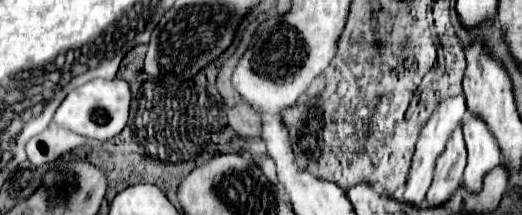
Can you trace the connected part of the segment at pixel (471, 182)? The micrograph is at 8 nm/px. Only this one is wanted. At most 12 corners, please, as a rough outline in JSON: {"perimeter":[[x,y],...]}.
{"perimeter":[[466,121],[468,165],[462,187],[482,189],[484,175],[500,165],[500,147],[486,123]]}

